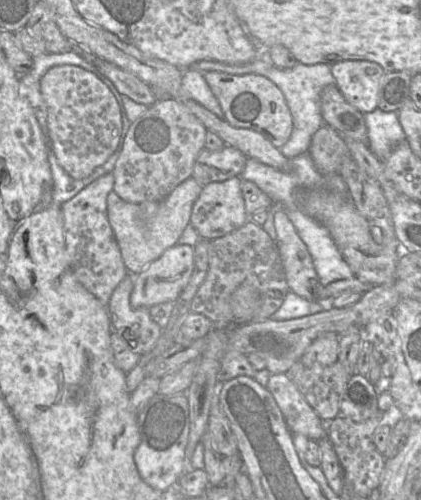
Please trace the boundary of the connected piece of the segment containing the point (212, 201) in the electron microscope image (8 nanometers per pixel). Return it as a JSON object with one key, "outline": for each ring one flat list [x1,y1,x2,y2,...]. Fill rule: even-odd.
{"outline":[[238,176,203,186,199,197,192,207,190,217,190,225,195,228,202,238,212,241,216,238,223,237,242,227,250,220,250,215,246,211,241,192,241,181,242,179]]}

